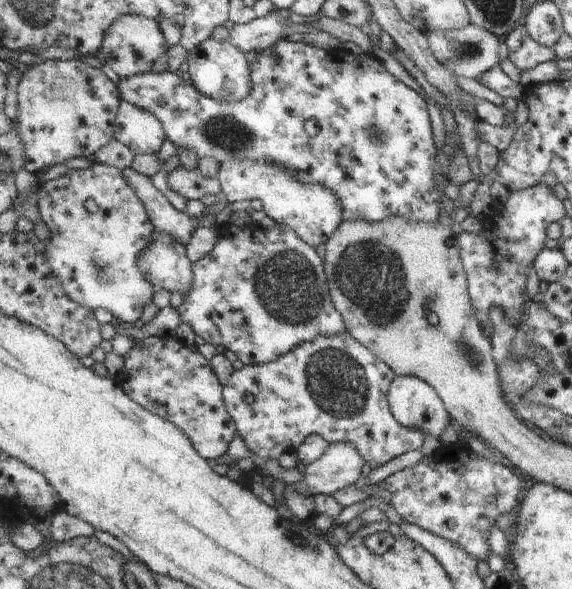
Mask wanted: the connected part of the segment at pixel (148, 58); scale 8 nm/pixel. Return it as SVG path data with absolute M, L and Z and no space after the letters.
M123 15L110 28L102 52L106 64L120 77L129 78L149 72L167 54L167 42L159 23L139 15Z

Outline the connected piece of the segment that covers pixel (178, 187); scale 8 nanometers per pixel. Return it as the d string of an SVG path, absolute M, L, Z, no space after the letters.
M180 165L169 173L167 182L169 188L180 194L187 202L199 200L205 194L214 194L217 198L223 195L218 179L206 177L199 168L188 169Z

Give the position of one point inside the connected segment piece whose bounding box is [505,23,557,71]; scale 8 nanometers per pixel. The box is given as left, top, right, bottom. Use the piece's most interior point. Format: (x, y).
(525, 52)

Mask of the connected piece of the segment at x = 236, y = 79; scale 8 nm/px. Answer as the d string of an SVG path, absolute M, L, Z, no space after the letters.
M211 37L201 43L191 54L188 54L188 73L191 83L205 96L210 96L219 102L240 103L253 90L252 68L245 53L235 45L226 41L219 42Z

